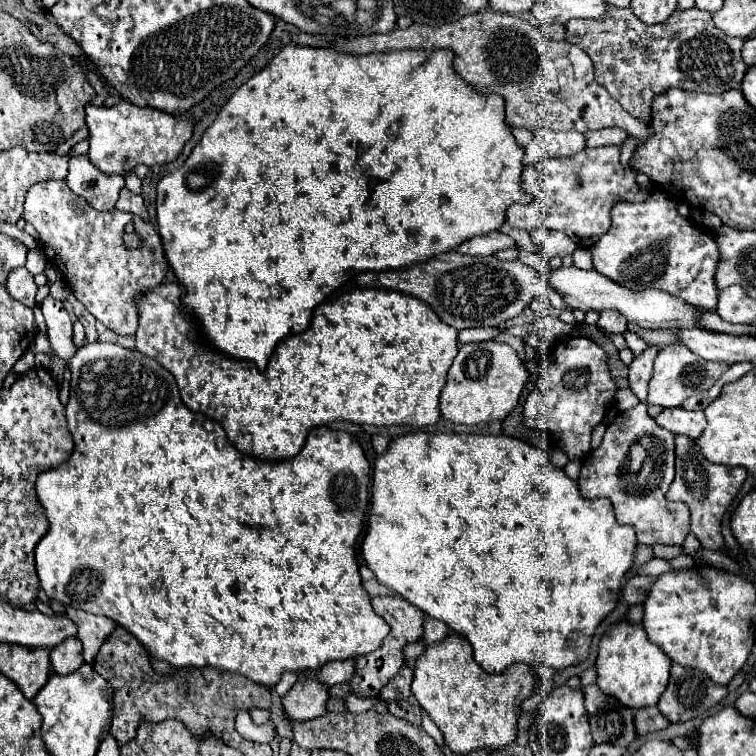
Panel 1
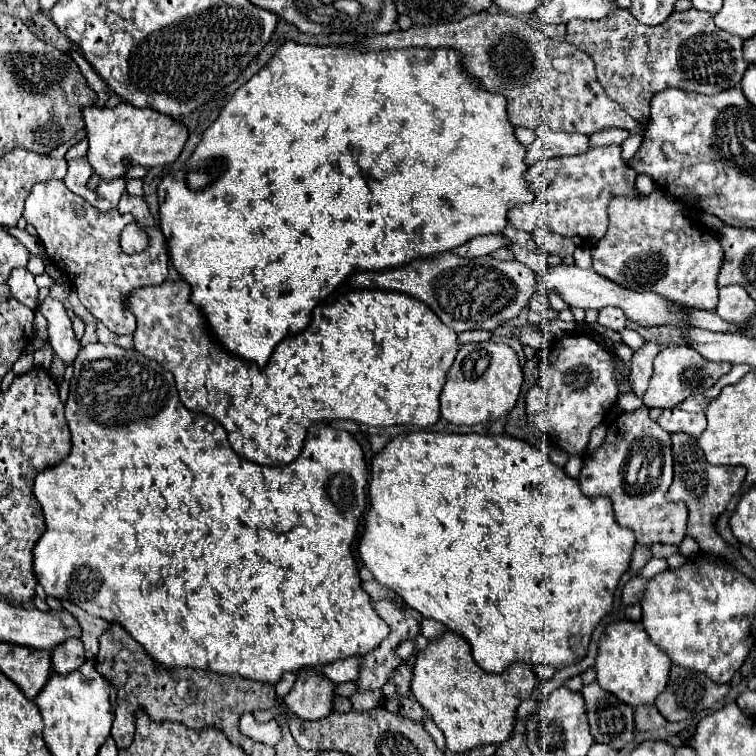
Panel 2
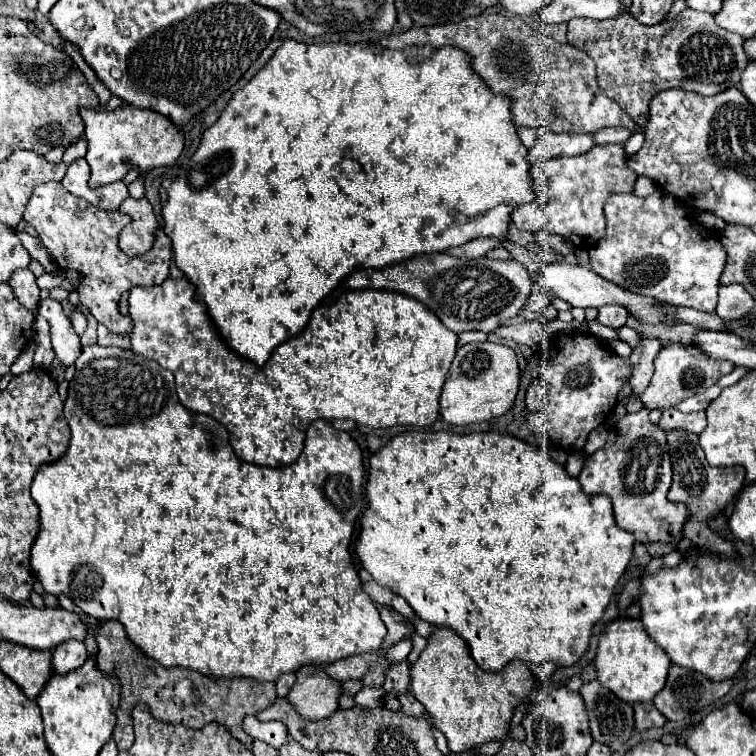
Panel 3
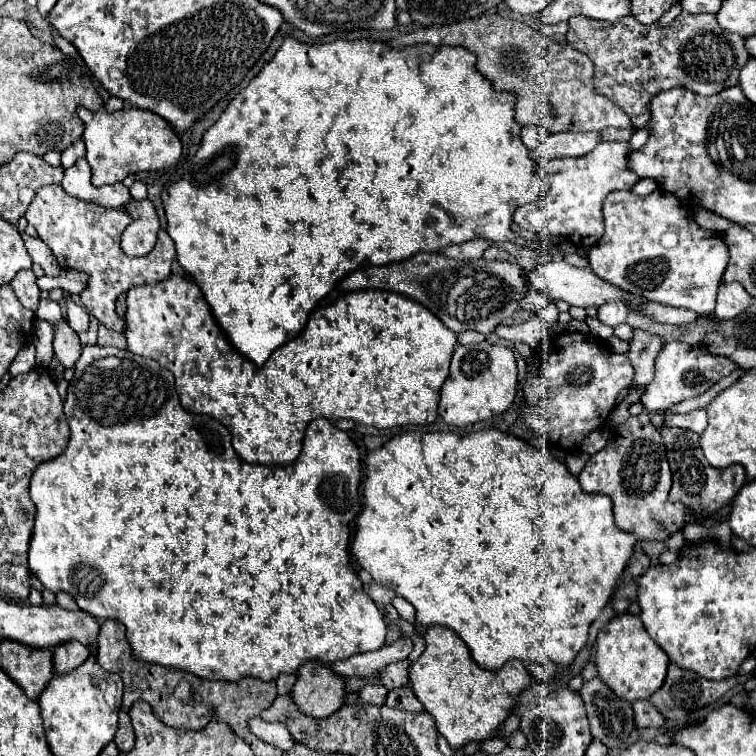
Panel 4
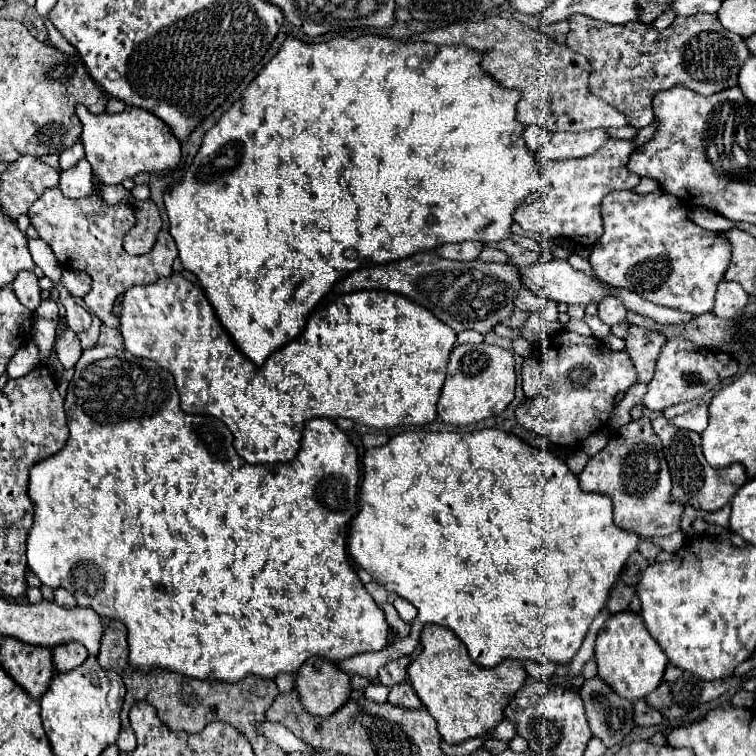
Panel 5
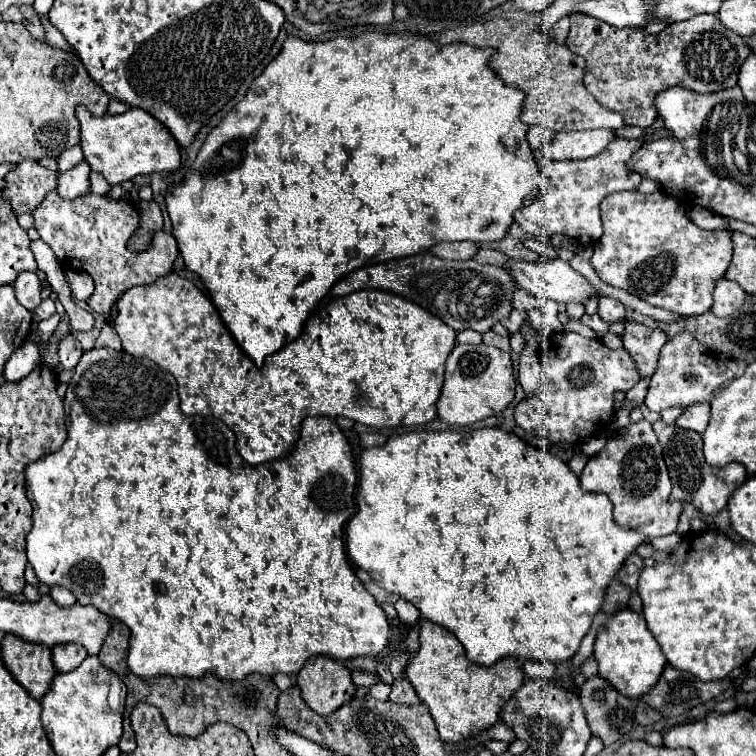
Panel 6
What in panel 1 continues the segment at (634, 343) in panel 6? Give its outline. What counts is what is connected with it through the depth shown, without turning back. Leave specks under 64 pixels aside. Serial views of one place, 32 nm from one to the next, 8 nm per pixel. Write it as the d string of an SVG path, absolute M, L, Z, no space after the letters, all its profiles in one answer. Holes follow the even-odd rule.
M648 346L642 354L634 356L634 360L630 364L628 382L640 402L644 402L644 398L648 394L648 382L652 378L652 362L654 362L656 354L658 354L658 350L654 346Z

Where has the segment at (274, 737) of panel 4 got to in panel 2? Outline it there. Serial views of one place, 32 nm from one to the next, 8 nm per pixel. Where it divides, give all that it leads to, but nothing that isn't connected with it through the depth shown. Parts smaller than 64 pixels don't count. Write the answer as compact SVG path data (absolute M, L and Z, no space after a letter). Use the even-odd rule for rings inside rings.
M242 714L240 718L240 732L246 734L252 740L276 746L278 742L282 742L282 726L276 720L270 720L266 724L258 724L254 720L252 714Z

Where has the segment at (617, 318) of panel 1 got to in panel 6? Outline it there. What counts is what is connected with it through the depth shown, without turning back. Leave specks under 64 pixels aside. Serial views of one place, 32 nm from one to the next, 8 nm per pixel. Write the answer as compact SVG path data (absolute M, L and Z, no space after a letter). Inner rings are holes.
M600 298L598 302L598 316L604 320L604 322L614 322L614 320L624 320L624 304L614 300L614 298Z

